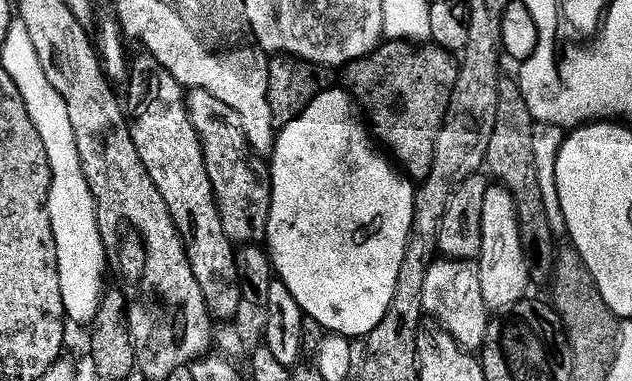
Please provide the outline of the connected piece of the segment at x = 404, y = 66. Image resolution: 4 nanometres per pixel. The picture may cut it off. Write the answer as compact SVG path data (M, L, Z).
M390 38L366 55L346 61L341 69L341 87L364 113L373 135L394 151L397 167L414 182L430 172L436 136L458 77L459 61L450 56L447 49L433 42L414 49L401 39Z

